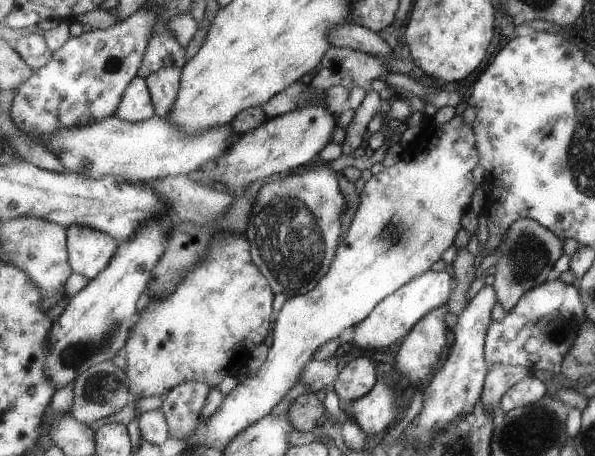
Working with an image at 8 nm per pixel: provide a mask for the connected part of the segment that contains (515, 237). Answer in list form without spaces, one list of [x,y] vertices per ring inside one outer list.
[[[518,219],[510,226],[502,246],[500,246],[503,248],[503,255],[496,264],[493,283],[499,302],[508,315],[513,314],[524,294],[535,286],[548,281],[548,274],[552,272],[554,262],[558,262],[560,256],[565,253],[563,242],[551,230],[534,219]]]

